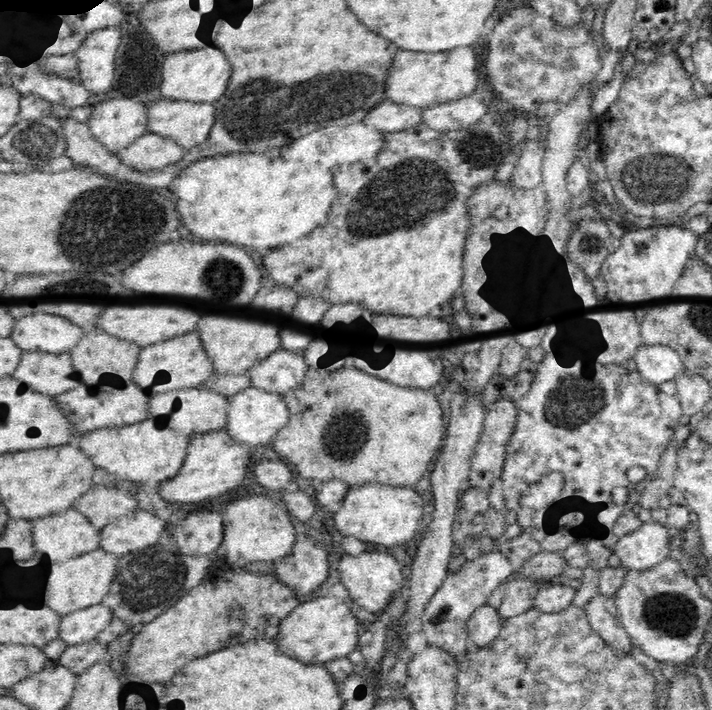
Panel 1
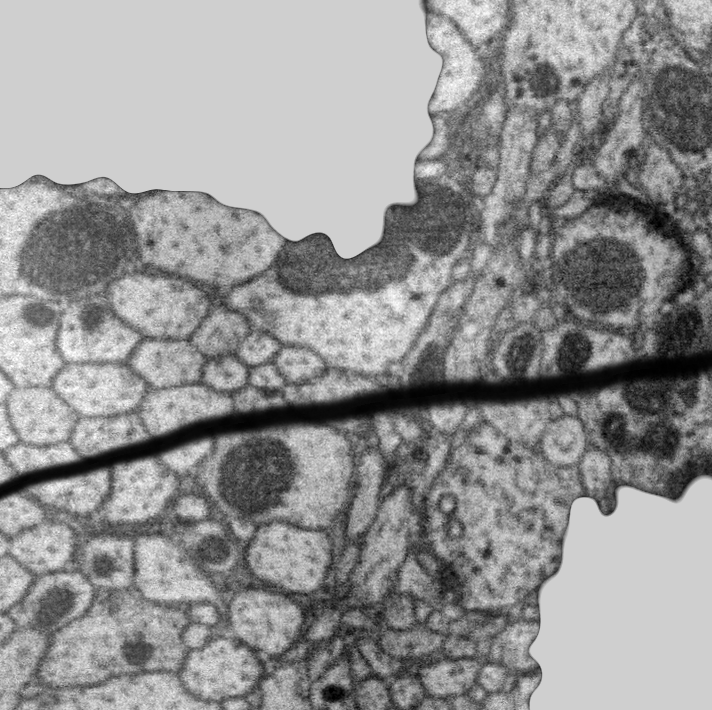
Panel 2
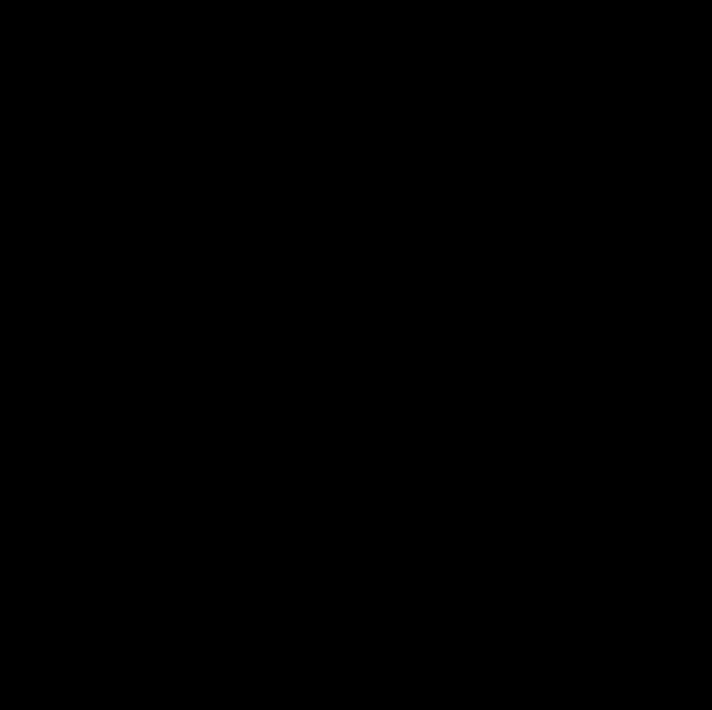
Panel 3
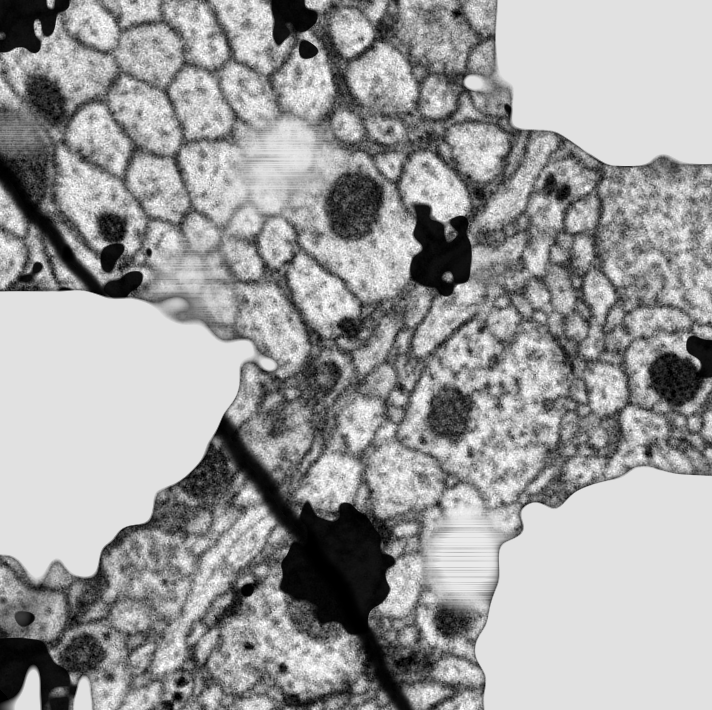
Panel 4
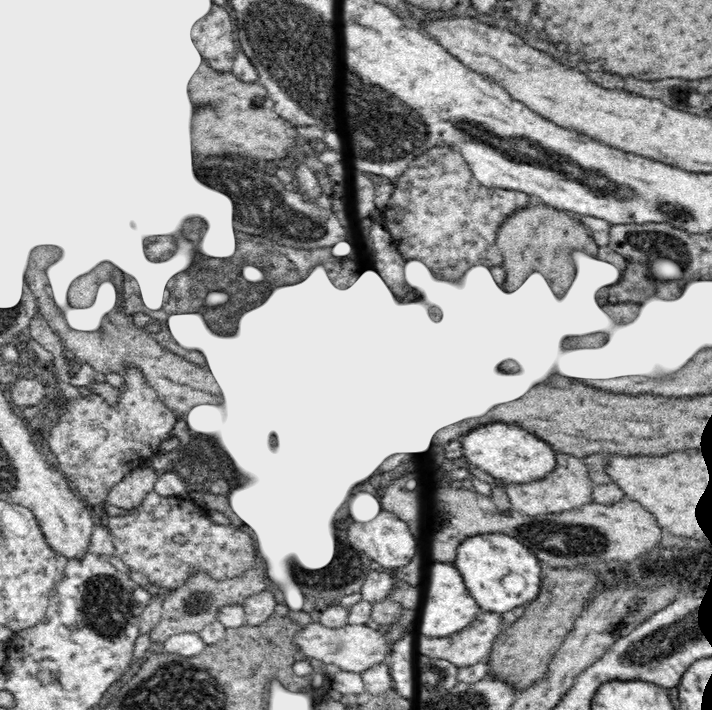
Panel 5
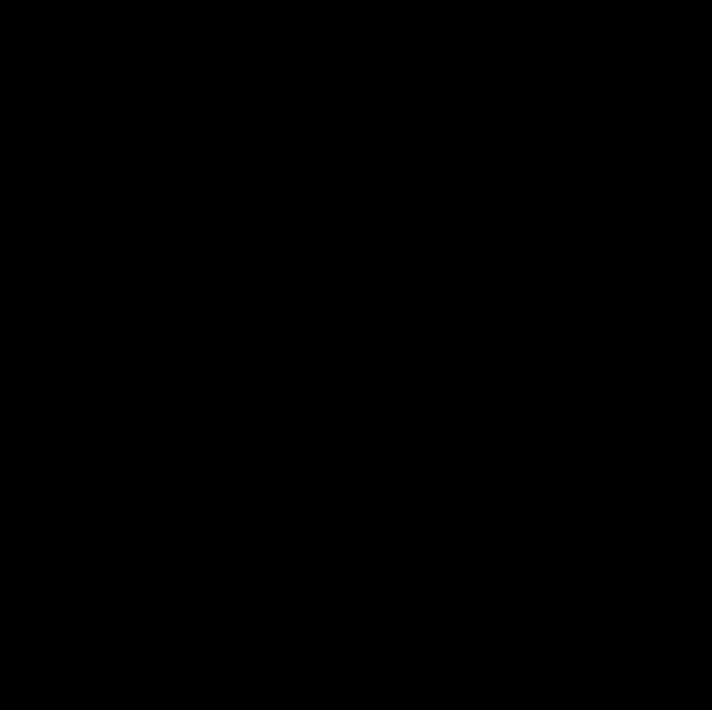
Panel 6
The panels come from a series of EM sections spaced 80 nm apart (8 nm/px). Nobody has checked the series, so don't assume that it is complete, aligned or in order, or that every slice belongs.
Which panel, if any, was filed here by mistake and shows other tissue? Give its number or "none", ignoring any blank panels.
5

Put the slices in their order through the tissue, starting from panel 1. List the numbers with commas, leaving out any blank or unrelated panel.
1, 4, 2

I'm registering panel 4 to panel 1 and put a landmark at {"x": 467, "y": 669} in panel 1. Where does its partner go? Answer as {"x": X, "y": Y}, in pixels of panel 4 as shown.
{"x": 606, "y": 177}

